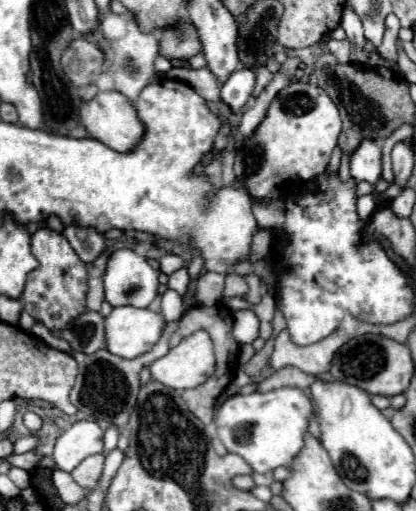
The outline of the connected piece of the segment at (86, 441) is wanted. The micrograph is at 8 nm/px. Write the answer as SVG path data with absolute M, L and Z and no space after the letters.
M81 420L67 428L53 448L53 472L71 472L83 458L103 452L103 430L95 420Z

